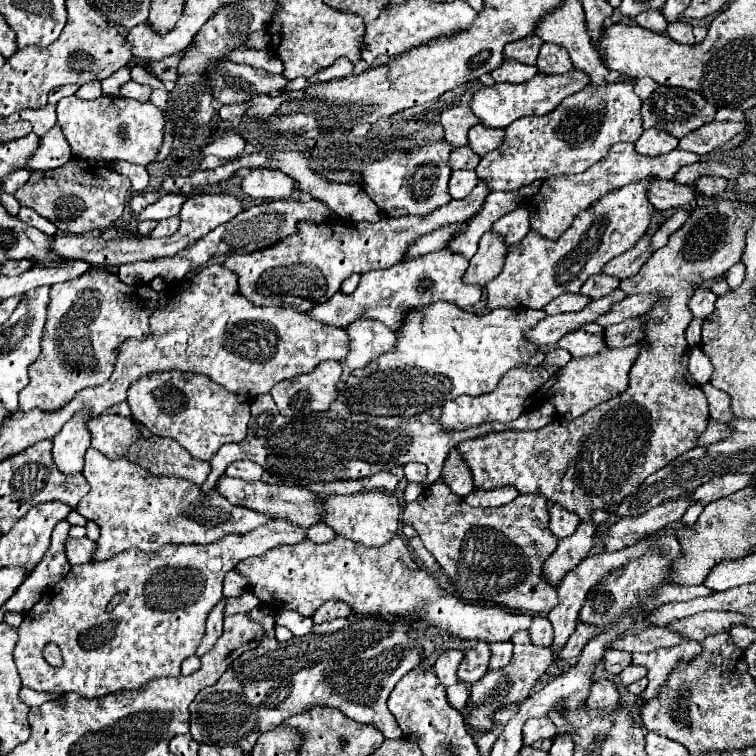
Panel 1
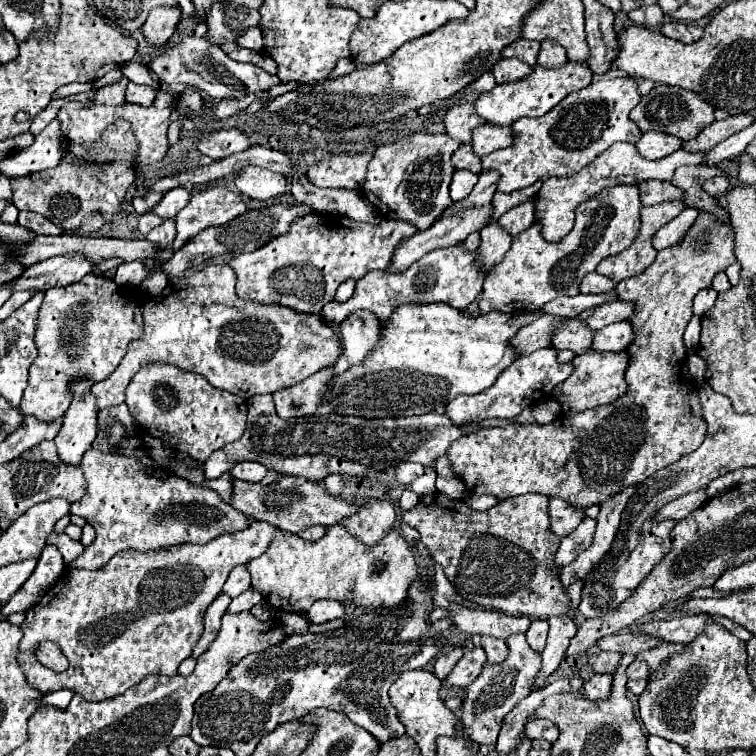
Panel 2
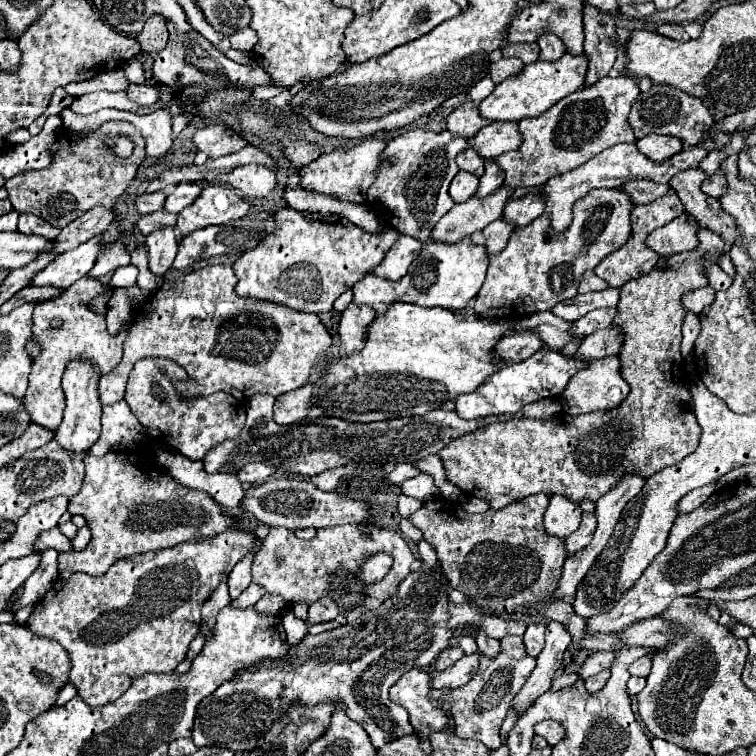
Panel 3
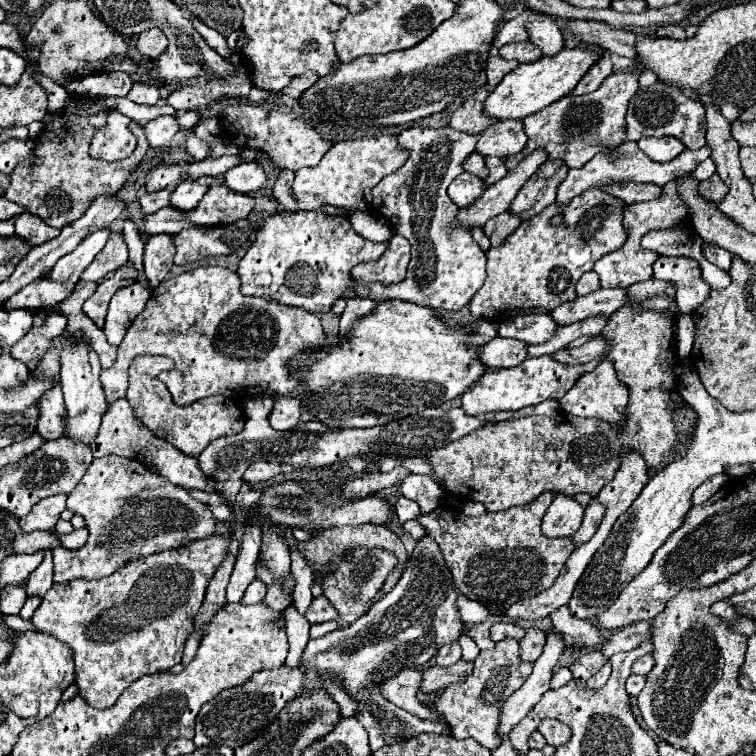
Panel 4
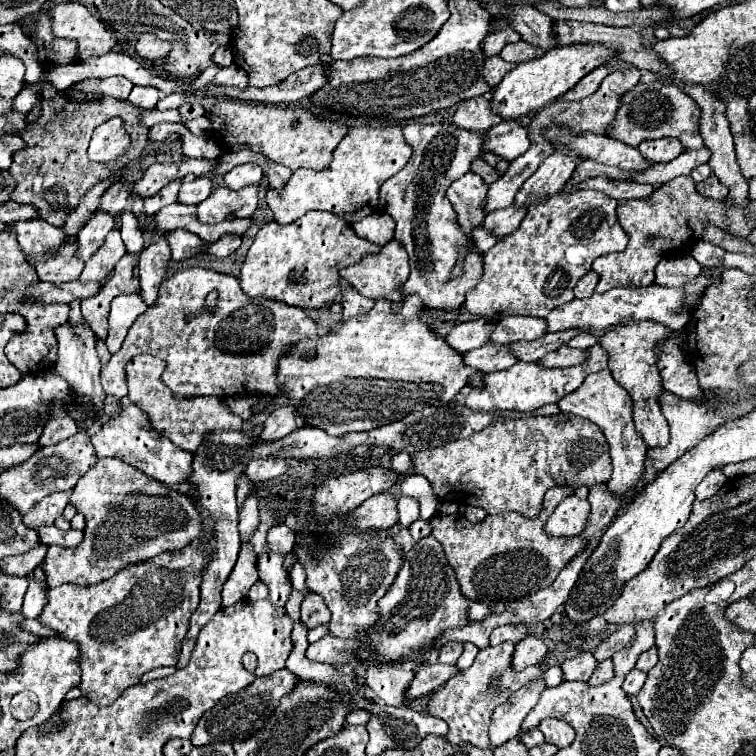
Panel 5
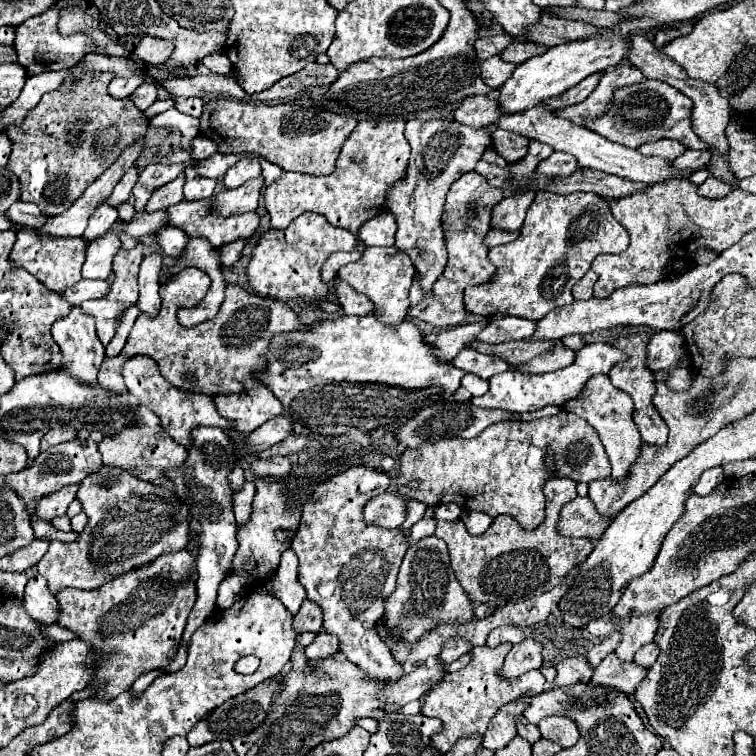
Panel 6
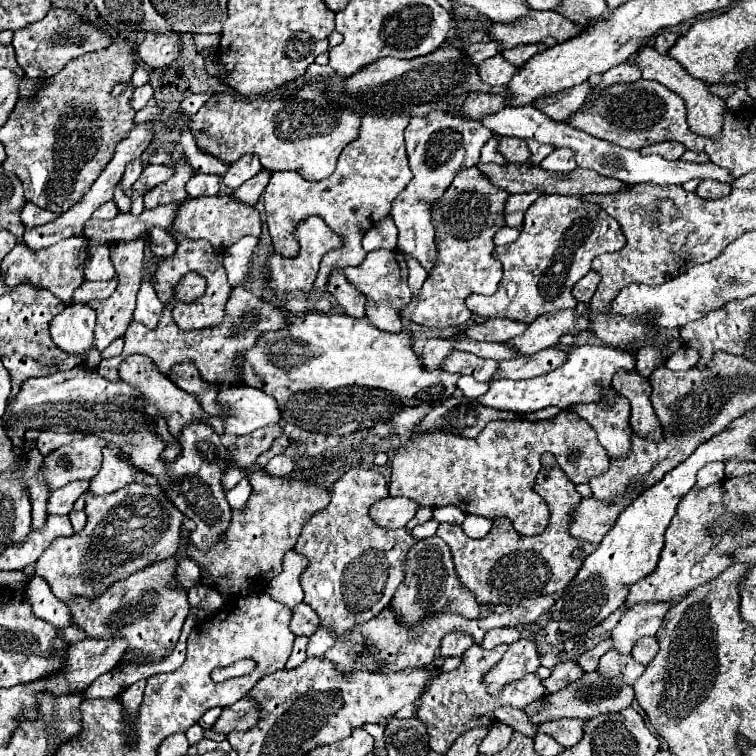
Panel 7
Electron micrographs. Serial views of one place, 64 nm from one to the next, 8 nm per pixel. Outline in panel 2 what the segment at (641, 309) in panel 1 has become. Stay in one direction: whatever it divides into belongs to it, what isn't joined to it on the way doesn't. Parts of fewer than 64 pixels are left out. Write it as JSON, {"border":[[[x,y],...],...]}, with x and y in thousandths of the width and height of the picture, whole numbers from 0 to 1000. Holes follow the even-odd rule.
{"border":[[[812,397],[807,402],[799,402],[799,405],[791,405],[783,418],[778,418],[775,429],[778,434],[786,434],[786,437],[794,437],[804,429],[812,429],[812,426],[823,426],[828,423],[839,410],[839,402],[836,399],[820,399],[820,397]]]}

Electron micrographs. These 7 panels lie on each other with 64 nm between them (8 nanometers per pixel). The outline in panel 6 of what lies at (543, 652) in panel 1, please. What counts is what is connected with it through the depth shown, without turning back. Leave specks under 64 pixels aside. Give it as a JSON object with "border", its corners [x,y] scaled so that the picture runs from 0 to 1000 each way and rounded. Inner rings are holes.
{"border":[[[661,852],[656,857],[646,857],[646,854],[624,857],[622,860],[622,878],[608,884],[606,889],[590,892],[561,921],[561,934],[558,934],[556,944],[569,947],[569,950],[582,950],[582,955],[587,958],[585,968],[571,971],[571,976],[569,976],[571,987],[582,997],[590,997],[595,992],[595,987],[611,974],[640,971],[640,966],[646,963],[646,955],[659,942],[659,937],[664,937],[667,931],[683,929],[693,921],[709,921],[709,918],[720,915],[722,899],[714,892],[714,886],[704,886],[704,889],[677,897],[677,899],[667,899],[659,894],[661,878],[667,878],[667,870],[675,862],[675,857],[677,857],[677,852]]]}

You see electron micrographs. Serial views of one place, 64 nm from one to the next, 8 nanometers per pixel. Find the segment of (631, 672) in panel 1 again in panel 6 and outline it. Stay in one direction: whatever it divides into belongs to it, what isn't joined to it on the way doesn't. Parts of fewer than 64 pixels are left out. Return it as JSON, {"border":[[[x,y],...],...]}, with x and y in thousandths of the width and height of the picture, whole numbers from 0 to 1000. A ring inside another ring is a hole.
{"border":[[[865,849],[852,852],[852,857],[847,857],[847,860],[841,862],[839,876],[841,876],[841,878],[847,878],[847,881],[852,881],[852,884],[860,884],[860,881],[868,876],[870,862],[873,862],[873,857],[870,857]]]}

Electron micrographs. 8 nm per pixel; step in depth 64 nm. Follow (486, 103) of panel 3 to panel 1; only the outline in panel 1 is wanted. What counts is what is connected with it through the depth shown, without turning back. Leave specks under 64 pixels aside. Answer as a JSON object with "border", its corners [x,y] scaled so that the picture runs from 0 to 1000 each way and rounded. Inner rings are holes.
{"border":[[[757,93],[751,98],[709,98],[704,106],[690,111],[653,111],[648,116],[635,116],[627,124],[624,146],[635,156],[640,167],[648,169],[669,169],[675,161],[690,156],[690,153],[720,153],[730,148],[749,127],[770,119],[780,111],[780,103],[775,95]]]}

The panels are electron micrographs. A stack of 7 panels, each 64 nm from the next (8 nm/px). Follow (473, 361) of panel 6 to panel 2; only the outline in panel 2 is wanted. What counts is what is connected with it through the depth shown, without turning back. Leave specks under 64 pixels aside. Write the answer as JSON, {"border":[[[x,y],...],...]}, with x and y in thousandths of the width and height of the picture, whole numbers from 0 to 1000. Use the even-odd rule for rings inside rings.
{"border":[[[720,415],[704,429],[688,434],[688,439],[683,439],[683,444],[677,447],[677,460],[683,460],[683,468],[698,471],[714,460],[725,460],[728,442],[735,434],[735,426],[738,426],[738,418]]]}

